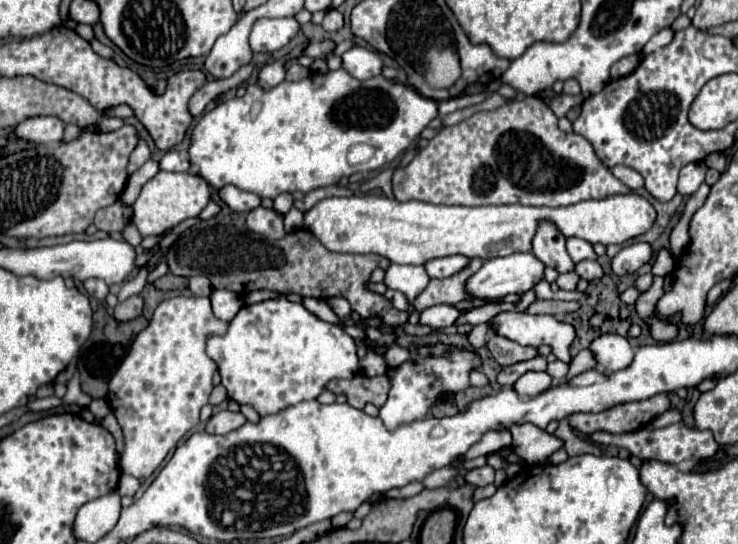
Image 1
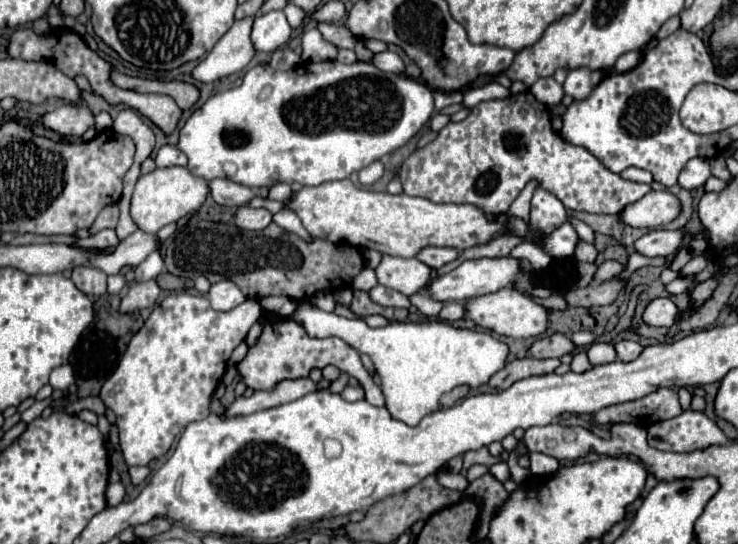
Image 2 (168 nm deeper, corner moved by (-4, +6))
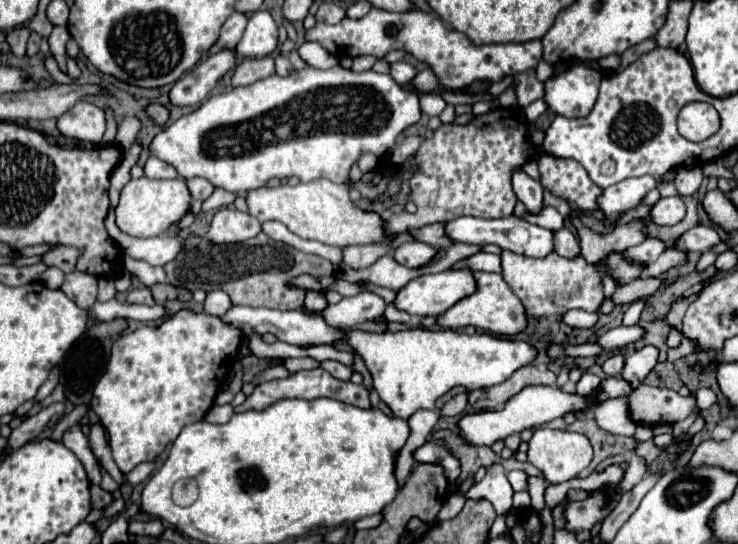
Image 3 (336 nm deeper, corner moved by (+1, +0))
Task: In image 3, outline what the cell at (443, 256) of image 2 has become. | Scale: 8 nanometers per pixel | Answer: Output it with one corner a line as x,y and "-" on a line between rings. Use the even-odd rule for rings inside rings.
412,241
412,243
404,243
400,247
394,249
392,257
406,267
422,267
428,261
432,261
436,257
436,249
432,245
420,243
420,241

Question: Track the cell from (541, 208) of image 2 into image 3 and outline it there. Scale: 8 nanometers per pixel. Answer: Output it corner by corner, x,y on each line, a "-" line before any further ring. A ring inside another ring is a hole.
516,169
516,173
512,175
512,187
516,197
526,205
530,213
538,215
544,209
544,189
540,181
534,181
524,171

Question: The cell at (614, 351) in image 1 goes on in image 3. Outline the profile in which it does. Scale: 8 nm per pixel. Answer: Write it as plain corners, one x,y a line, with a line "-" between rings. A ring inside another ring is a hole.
646,345
646,347
626,355
622,377
626,381
632,381
632,387
636,389
648,377
648,373
654,369
656,361
658,361
658,349

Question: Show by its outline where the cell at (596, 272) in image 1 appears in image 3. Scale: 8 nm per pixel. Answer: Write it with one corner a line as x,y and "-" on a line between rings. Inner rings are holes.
560,229
556,231
556,249
554,251
566,259
576,259
580,255
580,245
568,229

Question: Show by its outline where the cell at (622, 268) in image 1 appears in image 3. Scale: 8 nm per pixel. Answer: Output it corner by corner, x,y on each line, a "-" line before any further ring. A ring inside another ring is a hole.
692,227
688,229
686,233
682,233
676,241
674,241
674,249
678,251
698,251
698,253
704,253
708,251
712,245
716,245
720,241
718,233
712,229
712,227

